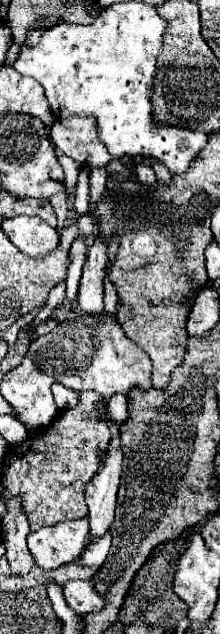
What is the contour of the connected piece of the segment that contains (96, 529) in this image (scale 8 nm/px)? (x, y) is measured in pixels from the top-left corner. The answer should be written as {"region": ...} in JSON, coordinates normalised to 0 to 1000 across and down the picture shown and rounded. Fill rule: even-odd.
{"region":[[[505,672],[505,700],[477,716],[468,738],[423,751],[423,757],[386,770],[386,792],[405,798],[405,820],[414,820],[414,842],[459,845],[514,826],[523,792],[532,792],[532,770],[550,757],[550,703],[541,703],[541,681]]]}

